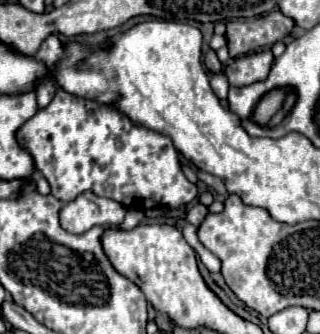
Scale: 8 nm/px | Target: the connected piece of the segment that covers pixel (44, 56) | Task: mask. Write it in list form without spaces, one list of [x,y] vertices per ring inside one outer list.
[[[48,35],[48,37],[44,39],[44,43],[40,45],[36,57],[42,59],[46,65],[52,67],[52,65],[54,65],[56,61],[60,61],[60,57],[62,57],[62,45],[60,45],[60,39],[58,39],[56,35]]]

